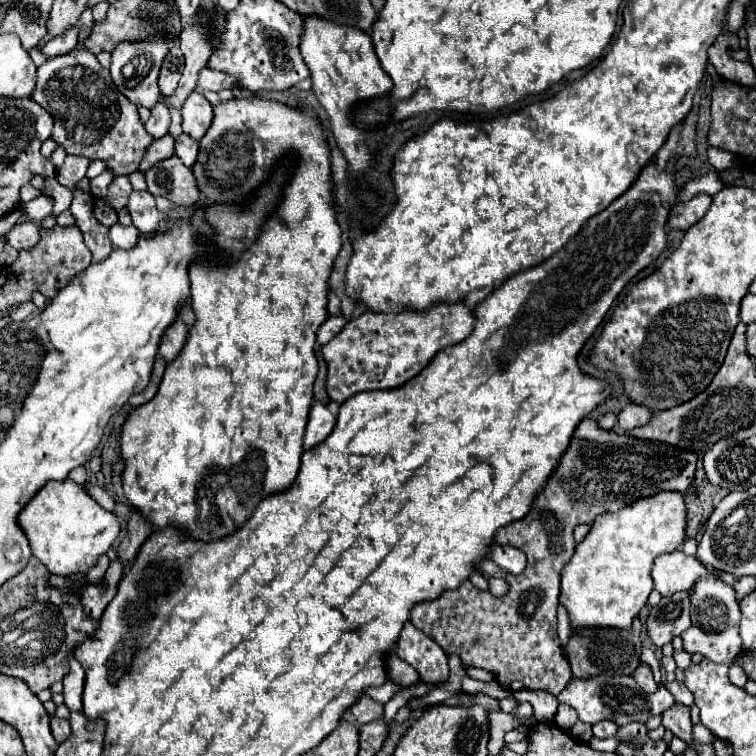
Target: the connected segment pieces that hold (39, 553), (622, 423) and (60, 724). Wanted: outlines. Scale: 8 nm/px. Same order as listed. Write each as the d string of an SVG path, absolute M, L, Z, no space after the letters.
M71 479L49 481L21 511L19 525L23 527L33 555L55 575L87 573L101 553L113 545L119 535L115 513L103 509L85 489Z
M627 405L621 409L621 413L617 415L617 427L623 431L631 431L639 425L645 425L651 419L651 411L647 413L647 407L639 407L639 405Z
M51 717L51 731L53 731L53 737L57 743L63 743L63 739L67 739L67 735L71 733L71 727L69 727L69 719L61 719L61 717Z

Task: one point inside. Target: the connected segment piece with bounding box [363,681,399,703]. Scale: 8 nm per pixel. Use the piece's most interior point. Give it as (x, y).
(382, 694)

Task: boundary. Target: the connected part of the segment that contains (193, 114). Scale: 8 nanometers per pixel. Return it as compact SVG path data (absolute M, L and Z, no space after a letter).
M193 91L187 97L181 113L183 113L183 133L199 141L205 135L205 131L211 127L211 121L213 121L211 103L199 91Z

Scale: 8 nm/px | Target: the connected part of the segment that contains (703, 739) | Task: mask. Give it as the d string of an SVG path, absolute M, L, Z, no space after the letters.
M701 723L693 725L693 735L699 743L713 743L715 741L715 735L711 735L711 731L707 727L703 727Z

